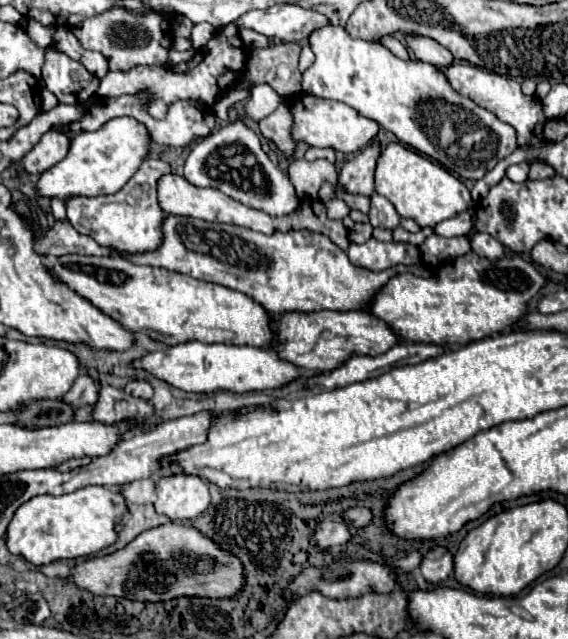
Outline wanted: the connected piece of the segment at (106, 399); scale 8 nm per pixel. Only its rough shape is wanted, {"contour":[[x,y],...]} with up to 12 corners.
{"contour":[[102,386],[94,418],[146,422],[154,408],[124,390]]}

